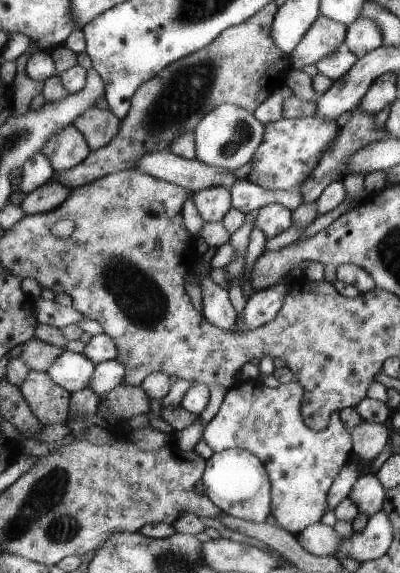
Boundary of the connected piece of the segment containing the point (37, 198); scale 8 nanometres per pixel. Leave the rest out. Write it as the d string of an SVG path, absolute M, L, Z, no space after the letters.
M49 181L21 198L26 215L43 214L59 208L71 194L71 189L59 181Z

